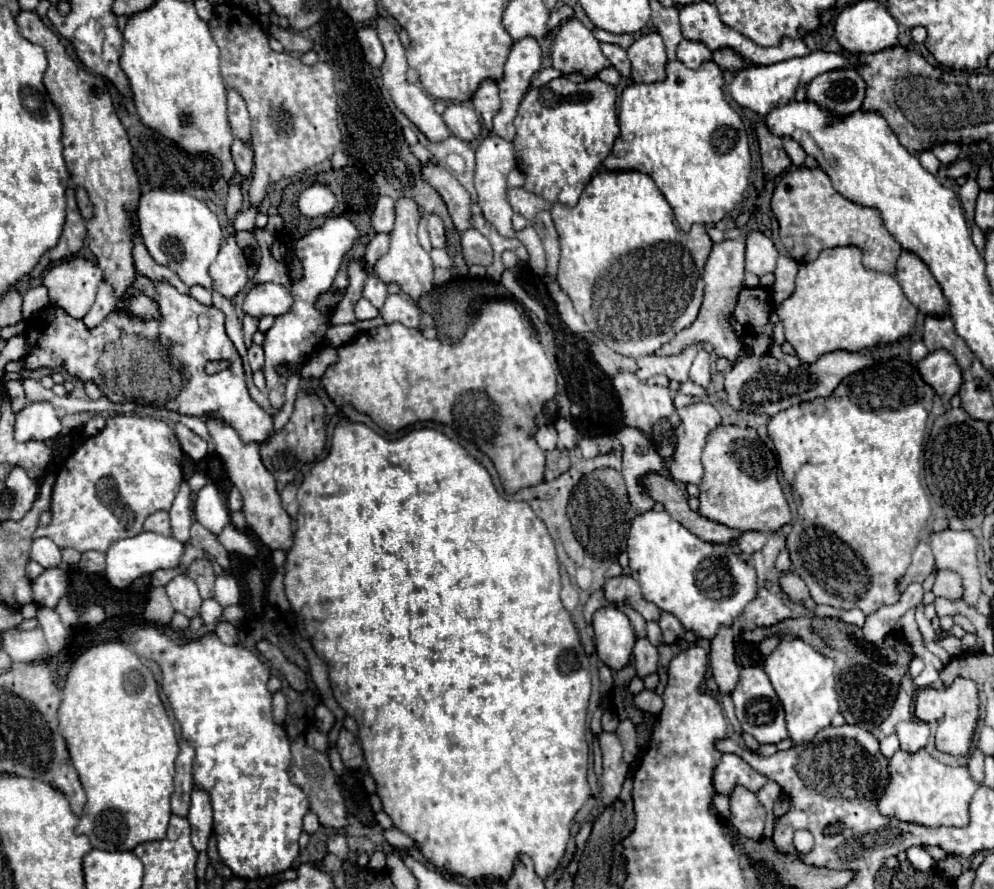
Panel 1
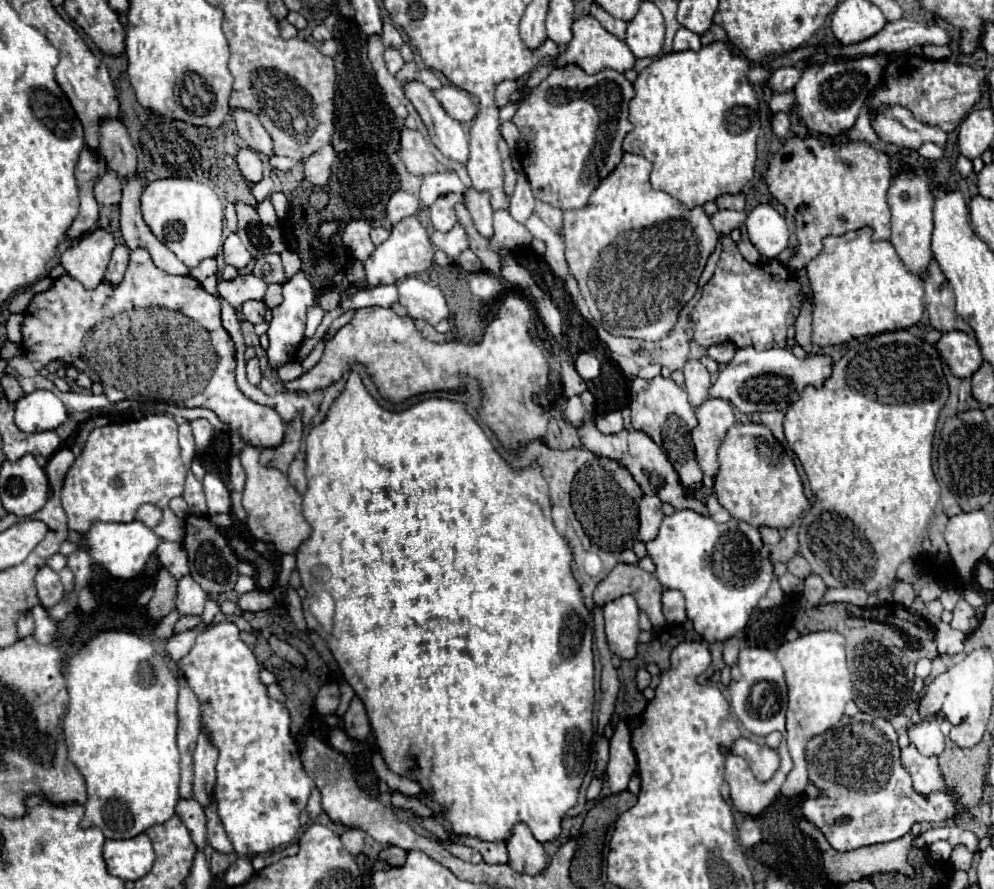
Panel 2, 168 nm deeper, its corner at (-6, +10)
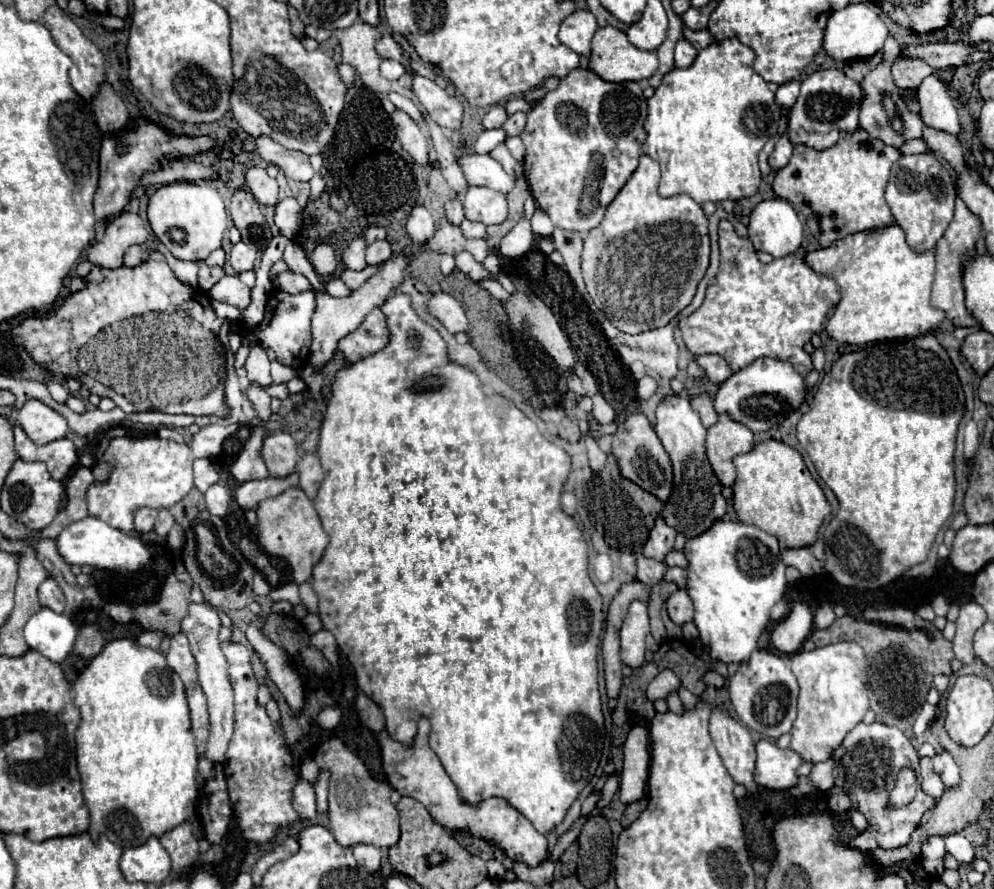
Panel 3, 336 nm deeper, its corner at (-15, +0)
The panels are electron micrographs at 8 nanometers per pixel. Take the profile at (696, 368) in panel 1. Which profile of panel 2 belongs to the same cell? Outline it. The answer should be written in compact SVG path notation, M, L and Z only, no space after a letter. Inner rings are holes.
M688 360L686 366L682 368L682 372L684 372L684 388L688 392L688 400L696 408L710 398L710 394L708 394L710 374L702 366L700 360Z

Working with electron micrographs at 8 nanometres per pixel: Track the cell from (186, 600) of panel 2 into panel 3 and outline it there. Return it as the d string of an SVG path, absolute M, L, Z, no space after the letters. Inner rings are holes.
M189 604L189 614L183 618L181 622L181 632L189 638L191 644L191 652L195 656L197 662L197 674L199 674L199 684L207 696L207 706L209 706L209 740L207 740L207 760L213 764L223 764L225 762L225 752L233 734L233 720L235 720L235 712L233 712L233 688L227 676L227 660L223 656L223 652L219 650L219 616L217 610L207 604Z

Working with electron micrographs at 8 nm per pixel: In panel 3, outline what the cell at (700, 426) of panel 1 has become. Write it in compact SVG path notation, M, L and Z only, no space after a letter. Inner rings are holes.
M721 414L717 424L707 430L705 448L719 482L723 486L733 486L735 466L731 460L733 456L745 454L753 448L753 432L747 426L735 422L729 414Z

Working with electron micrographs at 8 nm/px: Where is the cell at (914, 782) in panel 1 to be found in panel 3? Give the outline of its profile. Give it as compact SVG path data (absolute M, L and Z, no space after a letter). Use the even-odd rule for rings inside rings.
M921 758L921 766L919 766L919 776L921 776L921 788L925 794L933 796L935 800L941 798L945 786L943 786L943 780L939 774L935 774L931 770L931 764L929 764L929 758Z

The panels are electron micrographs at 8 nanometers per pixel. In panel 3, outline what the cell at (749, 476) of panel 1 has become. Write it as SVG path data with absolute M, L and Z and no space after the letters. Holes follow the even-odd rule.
M765 440L755 444L751 452L735 456L733 464L737 468L737 480L733 484L733 508L737 518L743 524L757 526L775 536L781 548L811 546L831 506L803 464L801 454L779 440Z

